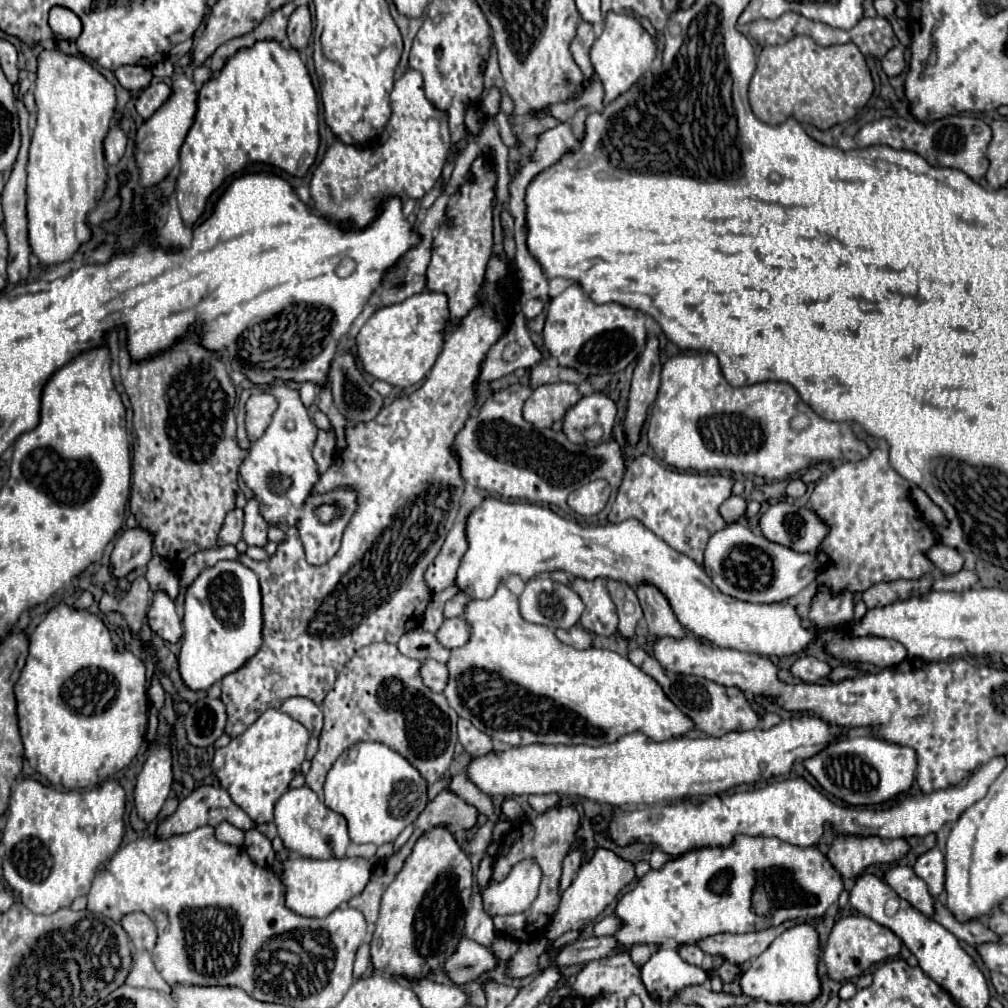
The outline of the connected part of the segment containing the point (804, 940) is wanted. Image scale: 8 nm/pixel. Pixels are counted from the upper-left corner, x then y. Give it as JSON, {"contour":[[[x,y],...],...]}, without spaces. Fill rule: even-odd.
{"contour":[[[808,923],[790,927],[774,943],[752,961],[750,969],[738,977],[740,989],[752,999],[762,999],[768,1003],[810,1003],[820,993],[820,979],[816,971],[816,959],[820,955],[818,933]]]}

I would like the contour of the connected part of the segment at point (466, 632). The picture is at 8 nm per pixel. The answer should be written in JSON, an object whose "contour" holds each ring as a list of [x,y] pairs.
{"contour":[[[462,617],[456,619],[446,619],[444,625],[436,631],[438,641],[448,647],[448,649],[456,649],[462,647],[470,641],[470,623]]]}

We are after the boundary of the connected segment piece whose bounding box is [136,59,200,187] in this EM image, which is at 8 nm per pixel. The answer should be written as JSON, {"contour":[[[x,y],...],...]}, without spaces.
{"contour":[[[168,59],[157,63],[153,68],[153,75],[156,77],[170,77],[172,79],[172,95],[168,101],[150,117],[142,123],[142,127],[136,131],[136,163],[140,167],[142,175],[142,185],[158,185],[164,179],[164,171],[172,169],[172,163],[178,163],[180,159],[180,147],[182,139],[186,139],[196,111],[198,111],[198,87],[194,85],[192,79],[186,75],[175,73],[172,62]]]}

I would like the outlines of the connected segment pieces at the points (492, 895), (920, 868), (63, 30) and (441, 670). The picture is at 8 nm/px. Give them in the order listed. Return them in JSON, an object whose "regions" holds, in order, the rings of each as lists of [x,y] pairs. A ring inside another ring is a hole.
{"regions":[[[[524,859],[512,867],[504,881],[488,881],[482,887],[484,911],[490,917],[520,913],[530,907],[538,895],[540,885],[540,865],[536,859]]],[[[938,849],[920,855],[912,869],[928,885],[932,897],[938,897],[944,891],[944,855]]],[[[54,7],[50,11],[50,21],[48,23],[50,23],[52,31],[56,31],[58,41],[76,39],[80,35],[80,31],[82,31],[80,19],[72,11],[68,11],[64,7]]],[[[424,659],[424,667],[422,667],[422,679],[424,683],[436,691],[436,693],[442,693],[446,689],[446,683],[448,683],[448,667],[434,661],[434,659]]]]}

